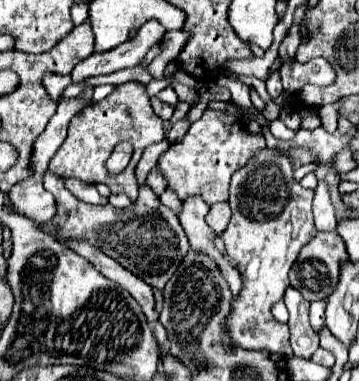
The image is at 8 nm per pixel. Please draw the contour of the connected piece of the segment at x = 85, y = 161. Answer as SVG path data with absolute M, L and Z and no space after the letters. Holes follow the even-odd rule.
M125 82L119 84L115 92L109 94L105 100L83 108L71 120L69 134L61 144L59 152L55 152L55 156L51 158L49 170L61 178L79 178L87 184L107 184L111 188L111 194L127 194L131 200L135 200L139 190L135 178L137 162L141 160L141 154L149 144L161 142L163 138L165 132L161 130L161 118L153 112L145 86L139 82ZM123 140L129 140L133 144L133 160L121 174L109 174L105 162L111 156L113 148Z

